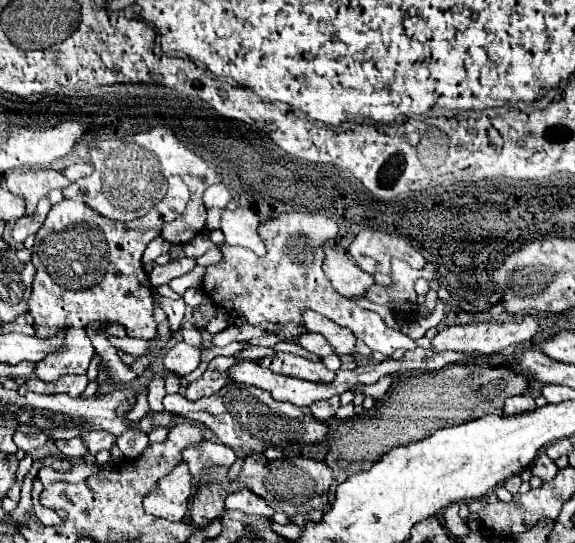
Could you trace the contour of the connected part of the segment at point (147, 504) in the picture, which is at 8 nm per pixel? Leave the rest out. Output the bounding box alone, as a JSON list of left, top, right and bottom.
[144,463,192,521]

